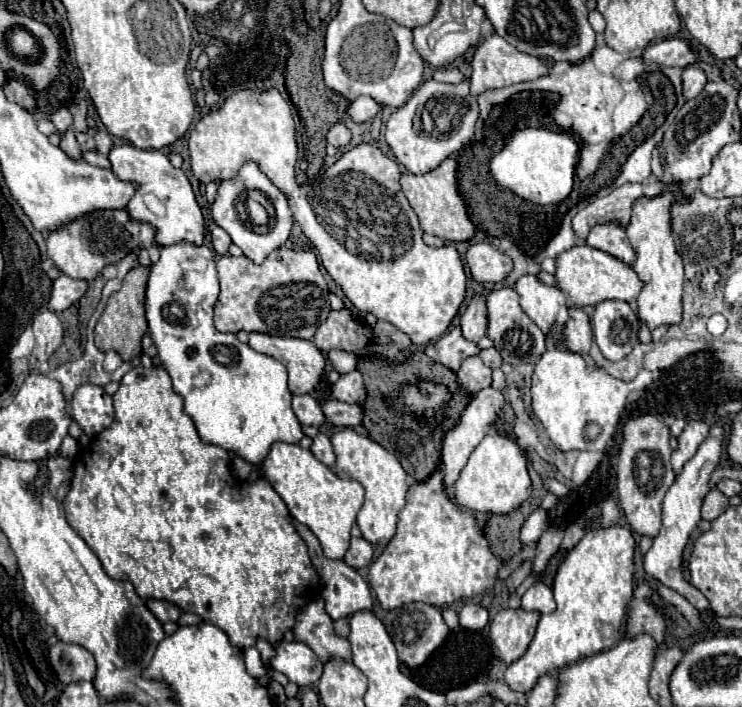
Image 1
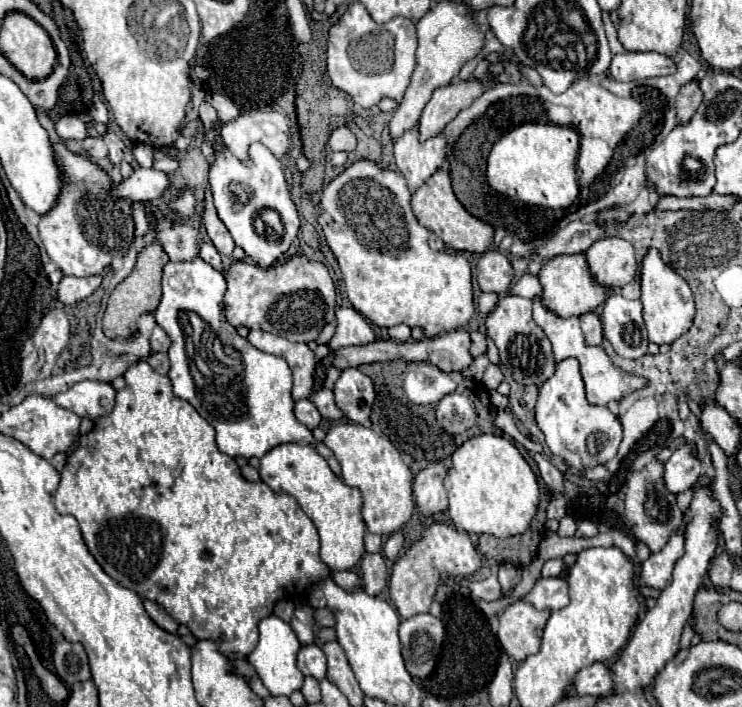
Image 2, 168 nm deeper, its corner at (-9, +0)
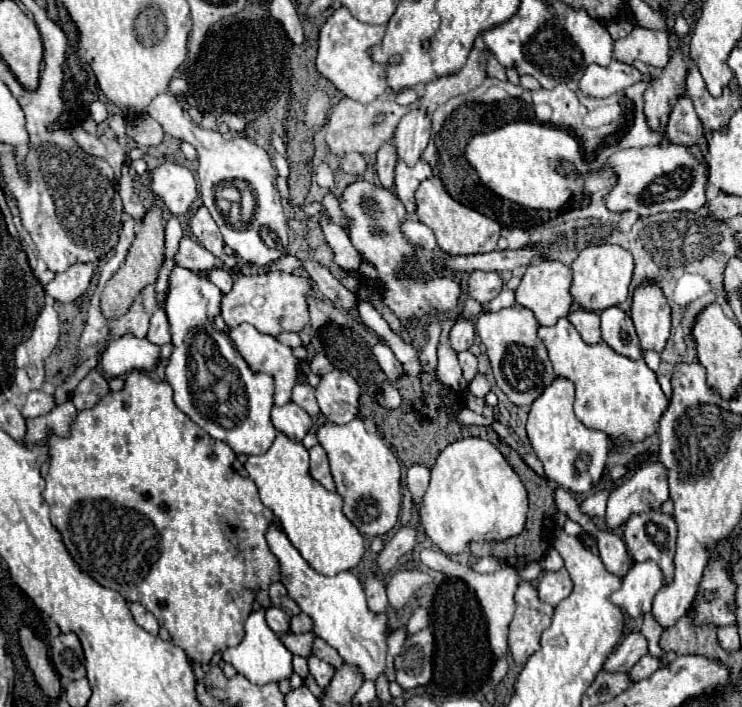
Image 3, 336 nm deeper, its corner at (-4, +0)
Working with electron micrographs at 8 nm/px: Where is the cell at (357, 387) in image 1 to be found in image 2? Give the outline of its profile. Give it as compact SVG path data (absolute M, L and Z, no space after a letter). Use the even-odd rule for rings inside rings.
M358 368L342 370L340 378L334 384L334 400L346 418L356 424L366 422L374 402L372 380Z

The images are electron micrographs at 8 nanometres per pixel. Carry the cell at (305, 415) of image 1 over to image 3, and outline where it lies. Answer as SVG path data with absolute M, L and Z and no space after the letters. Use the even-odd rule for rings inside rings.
M293 402L285 406L275 406L271 412L271 422L279 432L297 442L301 442L311 428L311 416Z

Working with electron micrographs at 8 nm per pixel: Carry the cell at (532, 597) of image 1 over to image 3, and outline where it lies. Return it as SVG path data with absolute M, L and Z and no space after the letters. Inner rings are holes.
M565 568L557 570L557 572L543 572L539 584L537 584L537 592L539 592L539 600L557 606L563 598L567 598L571 594L571 578L567 574Z

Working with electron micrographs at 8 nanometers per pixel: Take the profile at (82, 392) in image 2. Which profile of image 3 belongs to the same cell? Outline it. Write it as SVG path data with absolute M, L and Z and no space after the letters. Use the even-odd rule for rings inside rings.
M35 390L35 392L31 392L31 394L27 396L27 402L25 402L25 406L21 408L21 414L23 414L25 418L35 418L35 416L41 416L41 414L51 412L55 406L57 406L57 402L55 402L53 396L47 396L45 392Z

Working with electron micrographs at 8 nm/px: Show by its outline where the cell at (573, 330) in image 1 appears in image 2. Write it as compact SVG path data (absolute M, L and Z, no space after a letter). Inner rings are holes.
M594 312L584 314L584 336L590 346L600 346L604 336L600 332L600 316Z

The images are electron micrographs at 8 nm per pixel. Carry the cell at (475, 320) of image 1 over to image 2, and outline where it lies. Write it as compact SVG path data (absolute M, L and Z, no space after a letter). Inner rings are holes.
M472 332L472 346L470 346L472 358L478 358L486 354L486 336L482 332Z

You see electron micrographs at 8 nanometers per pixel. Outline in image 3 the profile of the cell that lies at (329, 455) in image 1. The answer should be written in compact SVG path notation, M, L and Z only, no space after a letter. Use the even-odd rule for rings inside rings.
M317 444L313 448L309 448L311 454L311 476L321 482L327 490L335 490L335 482L331 476L331 468L329 468L329 460L325 456L325 450Z

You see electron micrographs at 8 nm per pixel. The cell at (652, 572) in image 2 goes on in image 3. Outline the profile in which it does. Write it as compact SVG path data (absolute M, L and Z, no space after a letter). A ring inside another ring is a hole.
M635 562L623 578L623 586L611 596L611 600L621 606L625 614L637 618L645 612L651 612L653 596L661 590L663 584L665 576L655 562Z

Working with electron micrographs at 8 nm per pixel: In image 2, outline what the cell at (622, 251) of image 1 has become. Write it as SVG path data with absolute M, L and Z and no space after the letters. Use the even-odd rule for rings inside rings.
M600 238L586 250L586 262L594 282L620 290L636 276L634 246L622 238Z

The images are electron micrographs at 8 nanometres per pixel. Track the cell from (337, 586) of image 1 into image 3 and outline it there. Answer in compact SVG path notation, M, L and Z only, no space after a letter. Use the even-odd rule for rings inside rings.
M305 612L291 618L291 632L301 634L301 632L311 632L311 630L313 630L313 620L309 620L309 616L305 616Z

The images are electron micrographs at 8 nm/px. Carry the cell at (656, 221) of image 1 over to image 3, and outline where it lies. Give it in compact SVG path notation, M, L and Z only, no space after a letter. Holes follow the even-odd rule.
M647 280L635 288L631 318L643 350L661 352L671 330L671 306L659 282Z

